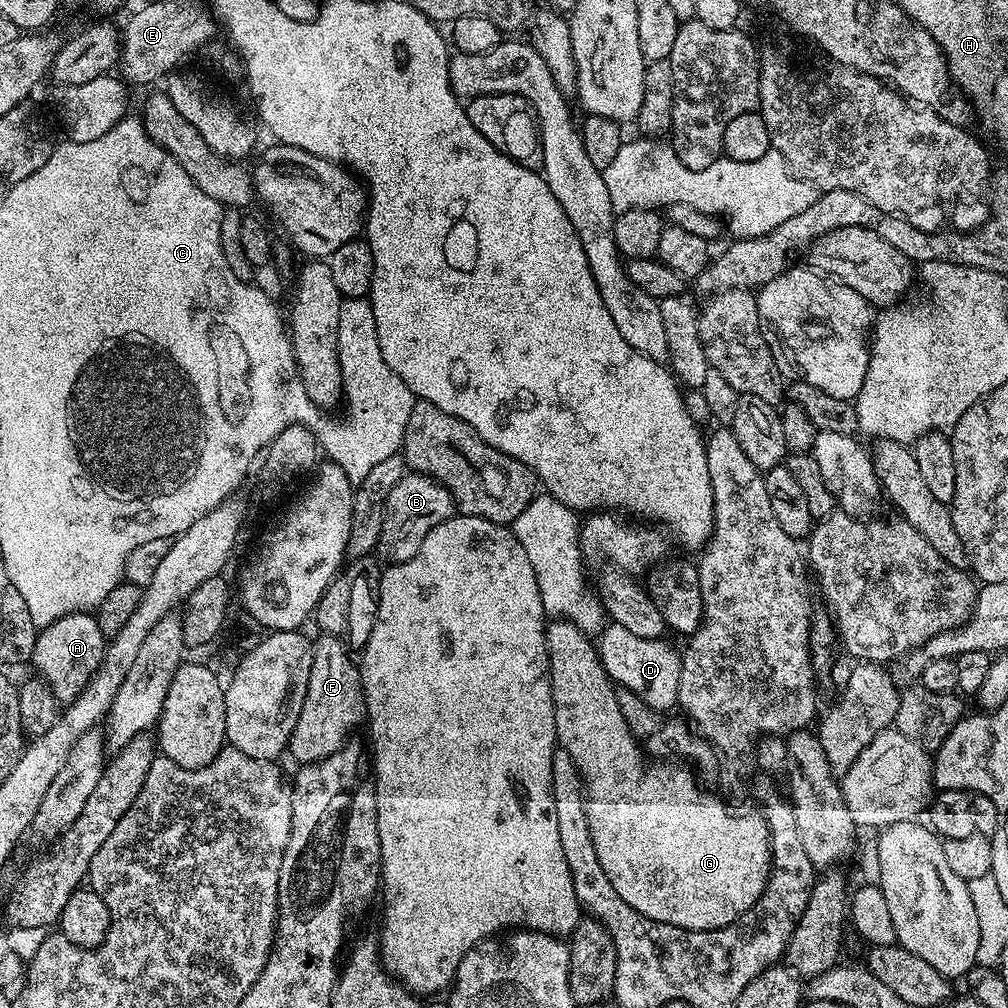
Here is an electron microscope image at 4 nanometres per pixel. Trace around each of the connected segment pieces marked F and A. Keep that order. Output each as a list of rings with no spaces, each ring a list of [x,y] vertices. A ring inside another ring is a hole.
[[[321,635],[312,645],[312,665],[310,666],[310,682],[306,686],[306,698],[300,707],[300,717],[296,719],[296,725],[292,731],[292,737],[288,740],[287,755],[297,760],[297,765],[316,764],[325,760],[330,754],[339,752],[341,746],[349,739],[348,736],[356,727],[363,725],[366,720],[364,710],[364,691],[360,681],[360,670],[355,659],[352,660],[350,649],[338,636]]]
[[[71,612],[37,631],[30,664],[40,671],[37,672],[39,679],[51,688],[56,701],[67,706],[78,698],[80,691],[92,681],[92,675],[100,670],[105,647],[106,638],[95,615]]]

